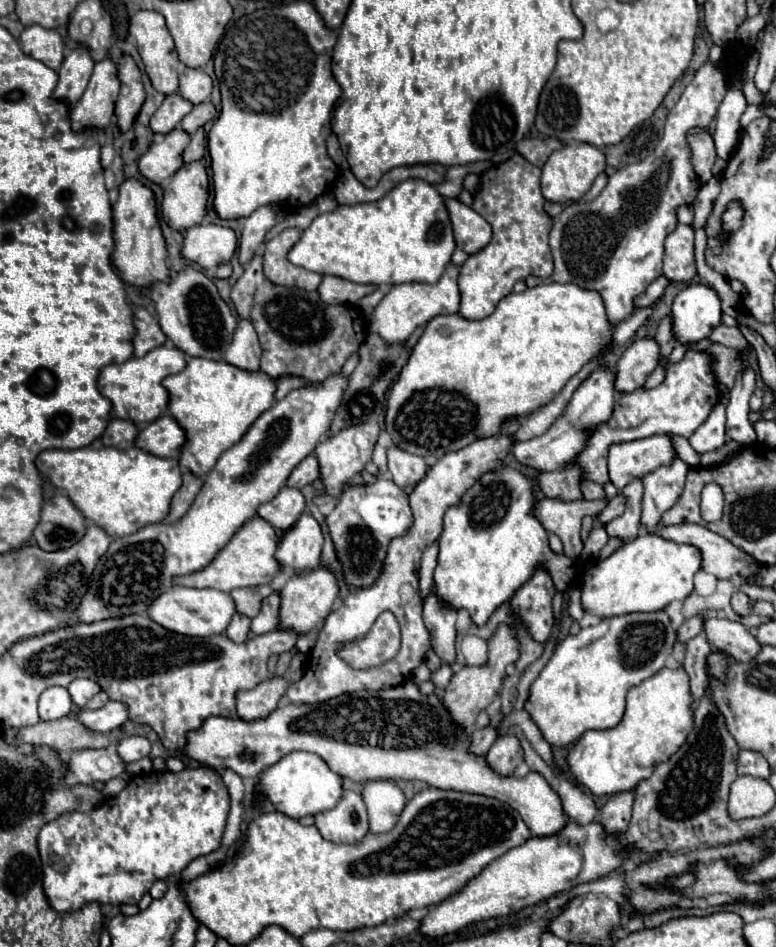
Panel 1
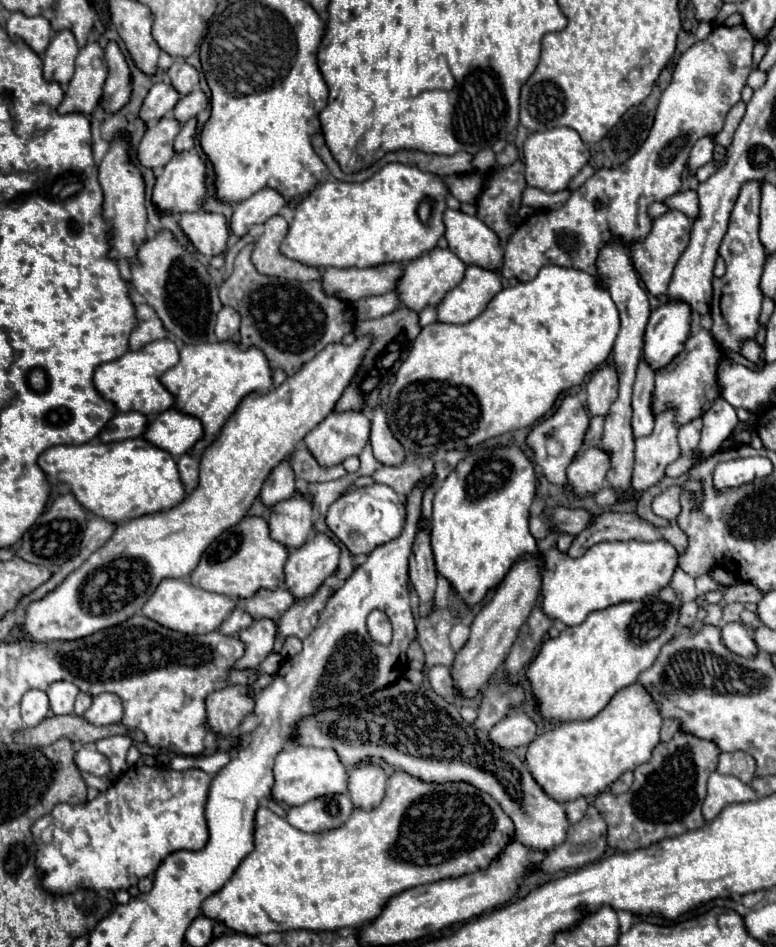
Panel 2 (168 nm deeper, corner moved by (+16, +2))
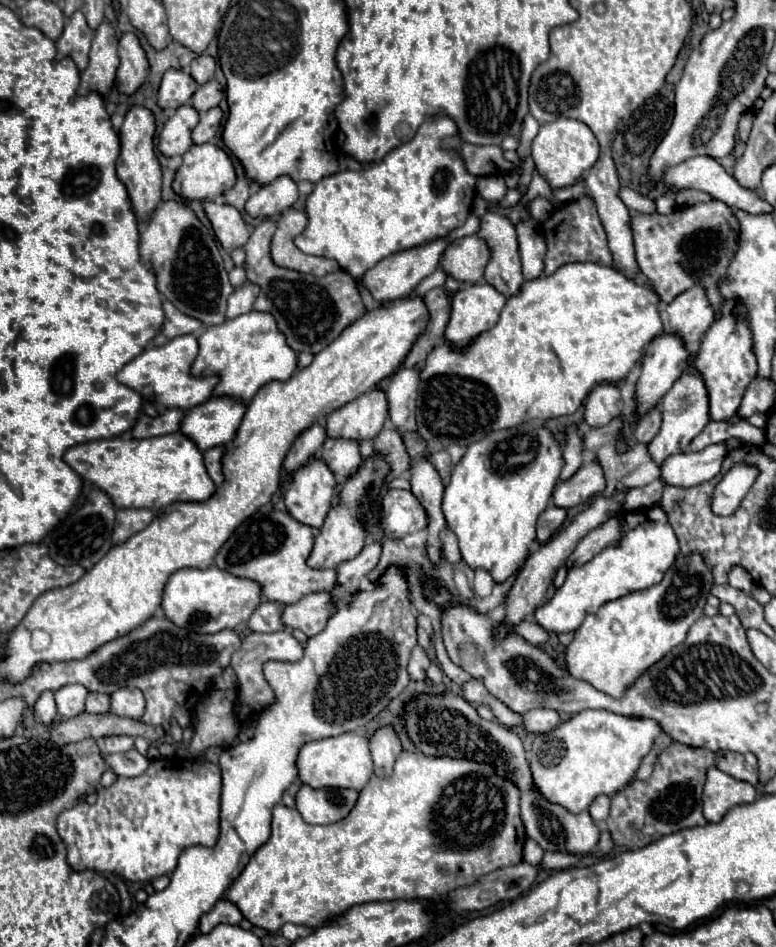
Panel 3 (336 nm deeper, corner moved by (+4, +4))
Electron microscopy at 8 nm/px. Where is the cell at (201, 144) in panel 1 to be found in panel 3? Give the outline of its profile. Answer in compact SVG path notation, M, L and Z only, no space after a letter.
M216 106L212 110L208 110L206 114L200 116L200 122L198 126L192 130L192 140L196 144L204 144L204 142L212 142L220 130L220 124L222 124L222 108Z

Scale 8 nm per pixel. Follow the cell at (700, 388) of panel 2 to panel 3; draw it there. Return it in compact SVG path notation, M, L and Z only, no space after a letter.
M740 314L722 316L704 334L694 358L694 366L702 374L704 384L708 386L712 420L728 420L738 412L742 396L758 370L752 344L752 330Z

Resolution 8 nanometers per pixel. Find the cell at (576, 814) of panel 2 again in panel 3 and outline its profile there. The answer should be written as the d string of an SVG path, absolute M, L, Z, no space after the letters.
M598 796L592 806L588 808L588 812L592 814L592 820L602 826L604 820L608 818L608 812L610 812L610 796Z

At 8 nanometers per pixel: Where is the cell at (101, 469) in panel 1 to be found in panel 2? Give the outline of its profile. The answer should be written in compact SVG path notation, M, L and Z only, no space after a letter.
M144 438L110 444L86 442L78 446L52 446L38 456L38 466L48 478L68 484L88 514L112 524L168 510L184 498L176 462L168 452L152 446Z

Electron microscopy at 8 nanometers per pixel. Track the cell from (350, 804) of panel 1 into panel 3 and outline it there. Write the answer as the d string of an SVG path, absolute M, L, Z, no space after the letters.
M302 784L296 794L296 810L308 824L332 824L348 816L358 792L350 788L310 788Z

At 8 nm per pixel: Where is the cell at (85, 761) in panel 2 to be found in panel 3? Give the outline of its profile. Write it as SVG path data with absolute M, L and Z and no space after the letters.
M136 748L128 750L124 754L108 754L108 756L104 756L104 760L112 772L116 772L118 776L126 776L126 778L140 776L150 764L150 760L146 756L142 756Z

